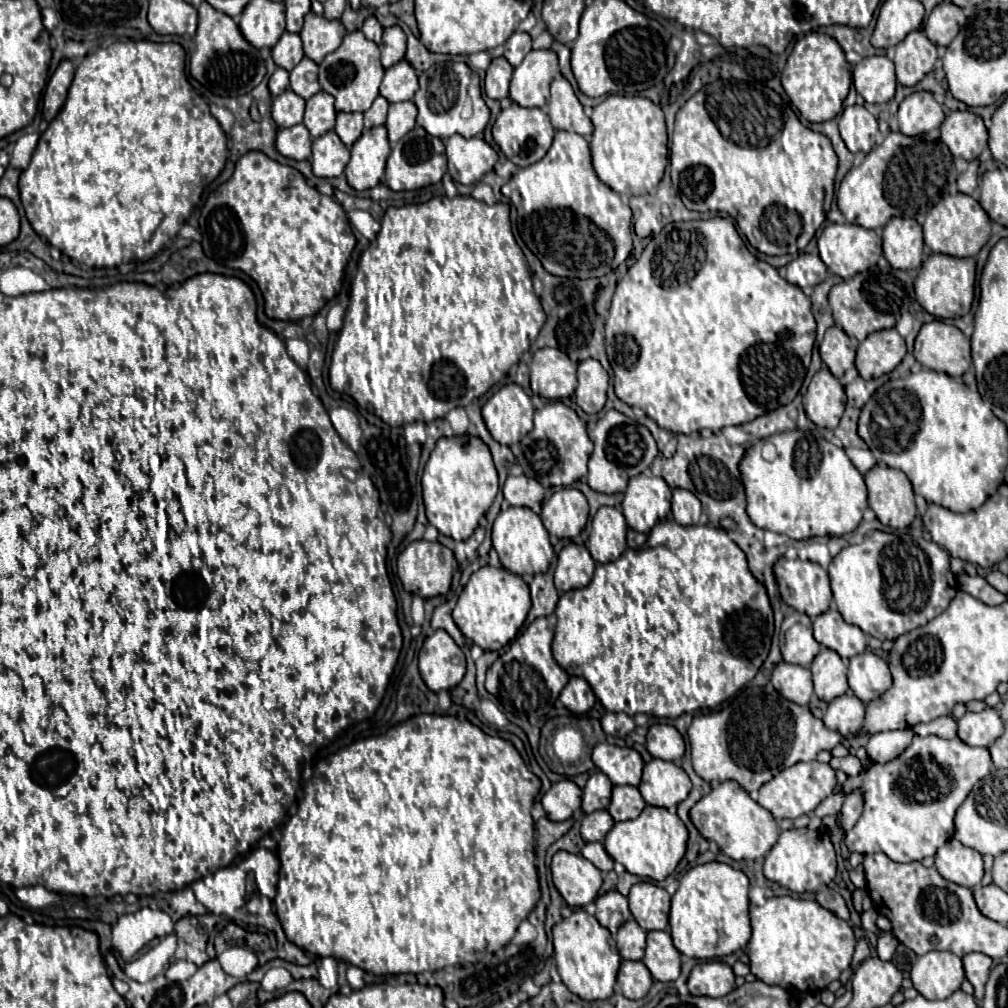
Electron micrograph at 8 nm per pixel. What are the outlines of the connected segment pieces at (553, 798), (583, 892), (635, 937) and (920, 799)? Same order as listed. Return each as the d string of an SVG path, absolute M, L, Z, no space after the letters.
M568 778L556 782L542 798L542 806L550 820L568 820L582 804L582 790Z
M556 852L550 870L554 886L570 906L584 908L596 900L602 886L602 872L584 856Z
M628 920L618 928L616 944L624 960L642 960L646 948L646 932L636 924L636 920Z
M914 736L912 744L886 764L862 768L856 778L864 796L864 810L844 842L850 852L884 852L894 862L914 862L934 856L954 834L954 814L972 786L988 776L992 758L988 748L972 748L956 738Z

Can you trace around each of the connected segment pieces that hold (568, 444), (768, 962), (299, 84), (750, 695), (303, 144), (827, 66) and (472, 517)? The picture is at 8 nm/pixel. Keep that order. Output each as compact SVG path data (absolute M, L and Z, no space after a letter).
M548 402L544 408L534 414L534 428L522 440L522 452L530 464L532 476L544 486L570 486L574 480L586 476L588 458L592 454L592 440L588 438L586 424L578 418L578 414L562 404Z
M772 896L766 900L764 906L754 906L750 908L750 918L752 918L752 938L748 942L748 956L750 956L750 970L752 974L766 982L766 984L776 984L782 988L794 986L800 992L820 992L824 990L830 982L838 980L840 974L850 966L854 946L856 946L856 936L854 930L846 920L840 920L814 900L802 900L802 898L792 898L792 896Z
M302 58L300 64L296 64L294 70L290 72L290 88L296 94L300 94L304 100L318 94L320 92L318 64L312 62L310 58Z
M766 684L762 688L746 686L740 690L740 698L724 708L710 714L696 714L688 728L688 740L698 776L704 776L708 782L736 780L746 792L756 792L784 768L814 760L820 750L832 750L840 744L842 736L812 716L808 706L786 700Z
M296 124L292 128L278 130L276 148L282 156L292 158L292 160L308 160L310 146L312 146L312 138L304 124Z
M822 32L804 34L796 42L782 70L782 86L790 102L800 110L800 114L808 122L826 122L836 118L842 112L842 102L848 96L850 84L852 84L852 66L846 62L844 50L832 36Z
M478 436L440 438L424 466L422 492L428 522L436 526L440 534L458 542L470 538L498 494L498 474L490 448Z

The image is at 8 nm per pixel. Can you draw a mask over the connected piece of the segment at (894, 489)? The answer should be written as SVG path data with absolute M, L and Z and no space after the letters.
M876 464L870 472L864 474L866 486L868 486L868 504L876 512L876 518L890 528L906 528L916 516L916 504L914 504L914 492L910 480L894 468L888 468L884 464Z

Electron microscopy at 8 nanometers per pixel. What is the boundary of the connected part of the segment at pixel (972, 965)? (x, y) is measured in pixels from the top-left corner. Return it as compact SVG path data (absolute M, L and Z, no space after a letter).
M972 952L972 954L966 954L962 958L964 962L964 970L966 970L966 978L972 982L974 986L974 998L976 1002L980 1004L982 998L984 998L984 984L988 980L988 972L992 968L992 958L986 956L986 954L978 954L978 952Z

